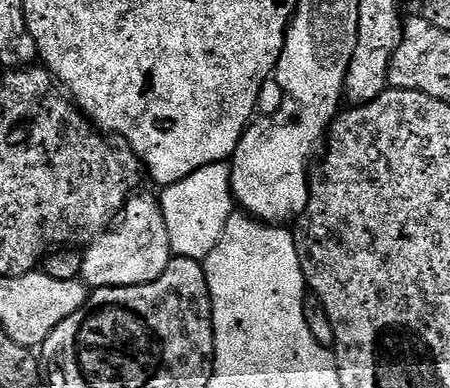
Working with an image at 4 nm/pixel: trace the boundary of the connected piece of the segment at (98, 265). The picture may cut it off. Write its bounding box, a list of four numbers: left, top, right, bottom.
[80,196,174,289]

